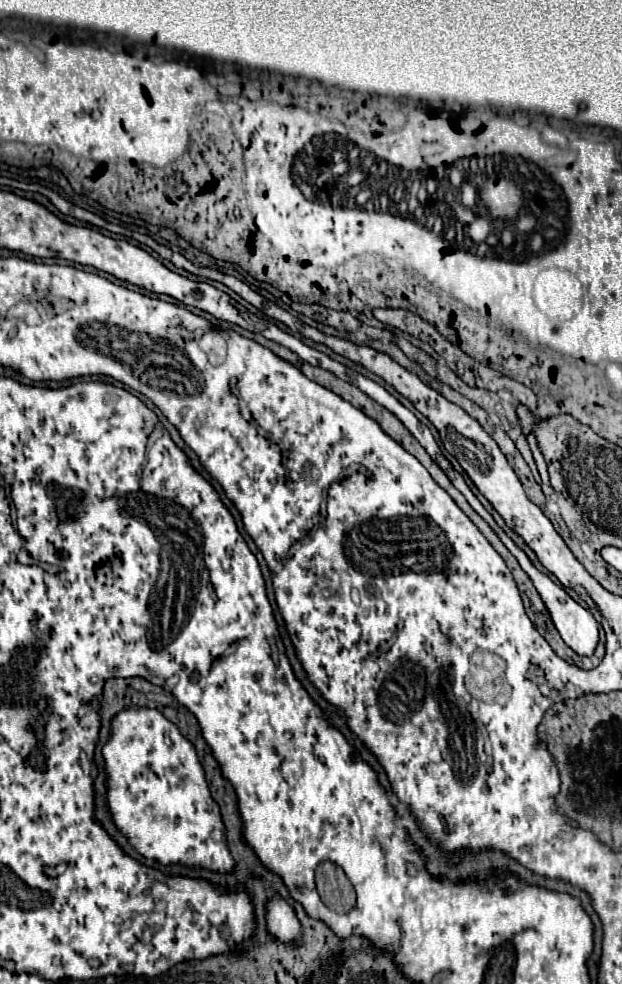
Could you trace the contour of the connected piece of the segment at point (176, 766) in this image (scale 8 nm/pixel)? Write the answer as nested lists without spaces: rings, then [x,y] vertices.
[[[124,710],[114,718],[114,730],[108,744],[102,748],[108,772],[108,804],[112,808],[112,820],[126,834],[130,844],[146,858],[156,858],[160,864],[188,864],[202,866],[214,872],[230,872],[234,860],[226,848],[224,824],[220,810],[214,804],[204,770],[198,762],[194,746],[184,740],[176,726],[170,724],[156,710]]]

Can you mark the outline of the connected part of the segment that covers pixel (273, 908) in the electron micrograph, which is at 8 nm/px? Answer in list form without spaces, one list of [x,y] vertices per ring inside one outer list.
[[[274,898],[268,904],[268,930],[278,940],[294,940],[300,934],[300,922],[294,910],[282,898]]]

